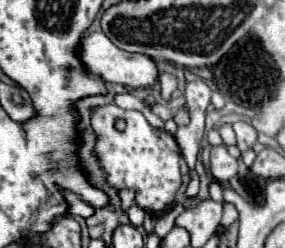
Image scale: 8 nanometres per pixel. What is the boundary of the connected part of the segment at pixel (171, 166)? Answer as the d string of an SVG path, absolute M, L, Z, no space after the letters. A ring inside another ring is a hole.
M107 104L97 108L95 112L91 112L91 128L95 132L95 156L99 160L101 170L105 172L105 180L109 186L117 188L117 190L135 190L135 204L139 208L143 208L145 212L153 214L155 218L163 216L173 204L175 204L175 194L181 188L181 170L179 164L183 160L181 148L177 144L177 140L173 136L169 136L165 130L157 130L153 128L145 116L137 110L123 110L117 104ZM123 116L127 120L127 128L125 132L117 132L115 130L115 120Z

